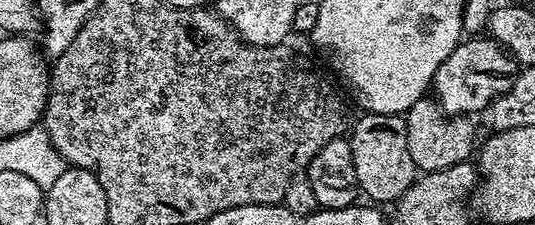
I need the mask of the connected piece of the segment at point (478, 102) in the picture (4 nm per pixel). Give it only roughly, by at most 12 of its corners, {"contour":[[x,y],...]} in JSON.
{"contour":[[468,38],[438,66],[449,116],[483,113],[514,86],[516,59]]}

